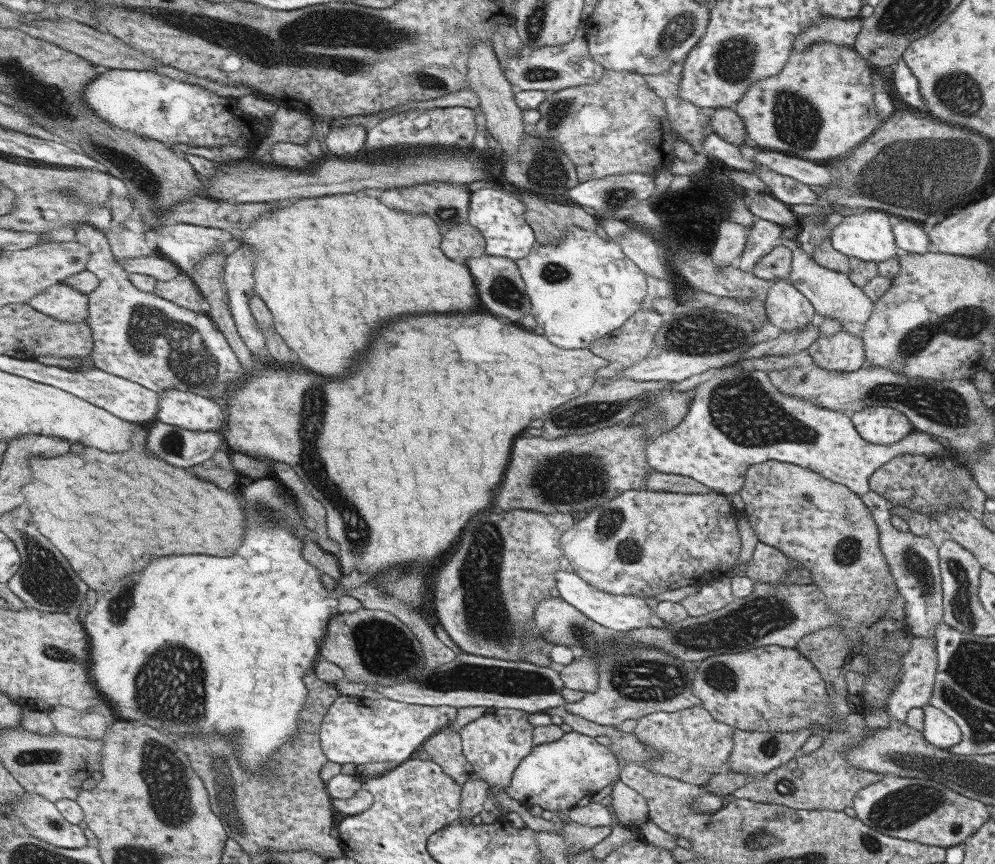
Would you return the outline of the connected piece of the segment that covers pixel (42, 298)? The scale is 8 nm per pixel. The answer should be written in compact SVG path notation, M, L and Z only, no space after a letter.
M67 282L49 286L47 290L37 294L35 298L31 298L31 302L27 302L27 304L53 318L69 320L69 322L85 322L85 318L89 316L89 312L87 312L89 296Z

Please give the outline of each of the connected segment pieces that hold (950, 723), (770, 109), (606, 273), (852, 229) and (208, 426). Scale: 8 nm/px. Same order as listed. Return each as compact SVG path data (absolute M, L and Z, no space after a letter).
M927 704L923 708L923 720L921 722L923 722L923 730L921 730L923 740L935 748L947 752L949 748L953 748L961 742L961 730L955 724L955 720L949 718L947 714L943 714L933 704Z
M813 42L805 50L791 50L789 60L781 68L781 74L775 74L765 80L757 80L747 86L741 102L733 108L737 116L745 122L747 142L755 142L757 148L789 154L795 158L811 160L825 164L833 158L839 158L865 142L873 130L877 130L877 112L873 108L871 88L869 88L869 66L863 56L859 56L853 48L831 44L831 42Z
M573 224L561 226L561 236L557 242L533 244L529 254L515 260L519 276L525 284L525 294L531 302L531 316L537 320L535 334L545 336L553 346L561 350L587 348L597 338L617 330L633 312L639 310L645 296L645 274L643 270L623 254L623 248L613 238L599 238L595 230L583 230Z
M855 210L855 214L851 216L843 216L841 222L831 228L831 238L827 238L831 242L831 246L835 250L839 250L841 254L849 256L849 258L859 258L859 260L873 260L873 262L881 262L881 260L889 260L889 258L897 258L897 244L893 238L893 226L891 226L891 218L885 212L873 212L873 210Z
M165 388L159 394L161 394L157 414L159 422L177 424L189 430L213 430L213 432L219 432L221 428L227 426L229 416L225 408L205 396L177 388Z

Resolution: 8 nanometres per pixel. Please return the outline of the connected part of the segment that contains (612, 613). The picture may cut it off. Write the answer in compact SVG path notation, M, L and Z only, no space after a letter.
M557 570L553 572L557 578L557 598L565 600L565 604L569 604L571 608L575 608L579 614L583 614L585 618L589 618L591 622L609 628L611 632L623 632L623 630L633 630L633 628L647 628L647 620L653 614L653 610L649 610L645 606L645 598L637 598L637 596L613 596L613 594L605 594L597 588L593 588L591 584L585 584L585 580L581 580L579 576L575 576L571 570Z

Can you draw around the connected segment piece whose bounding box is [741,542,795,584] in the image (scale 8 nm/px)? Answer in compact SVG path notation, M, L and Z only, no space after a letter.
M757 542L753 550L753 562L747 562L747 566L741 570L743 578L749 578L753 582L777 582L787 568L793 568L795 564L789 562L781 552L777 552L771 546L765 546Z

